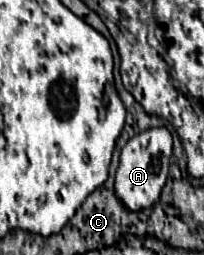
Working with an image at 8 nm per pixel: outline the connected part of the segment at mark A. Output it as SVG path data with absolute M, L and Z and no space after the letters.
M151 128L133 136L121 150L119 166L115 172L115 196L131 212L141 212L141 208L151 208L161 196L161 188L167 182L171 160L171 134L167 128Z

